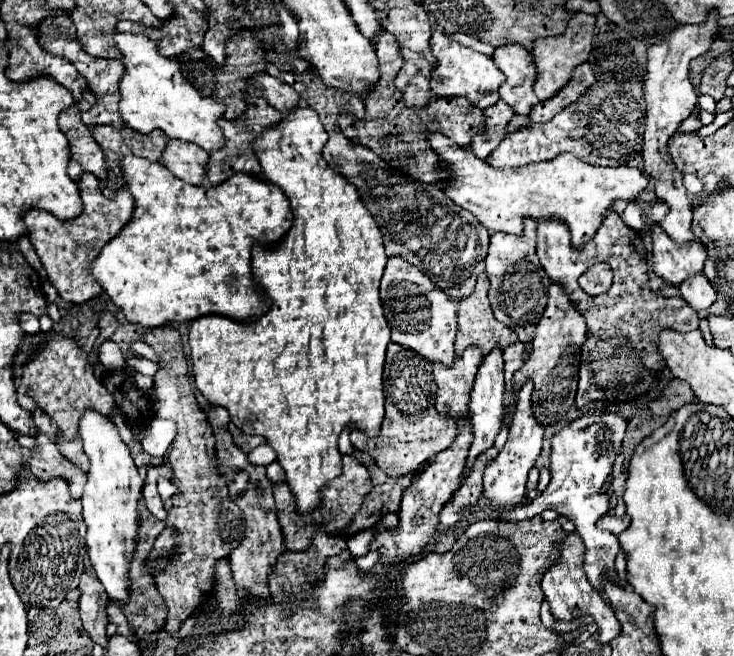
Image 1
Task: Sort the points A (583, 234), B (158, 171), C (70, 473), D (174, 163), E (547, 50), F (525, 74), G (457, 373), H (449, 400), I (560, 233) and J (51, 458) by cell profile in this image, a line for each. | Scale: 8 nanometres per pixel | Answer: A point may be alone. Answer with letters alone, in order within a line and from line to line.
A
B
C J
D
E
F
G H
I

